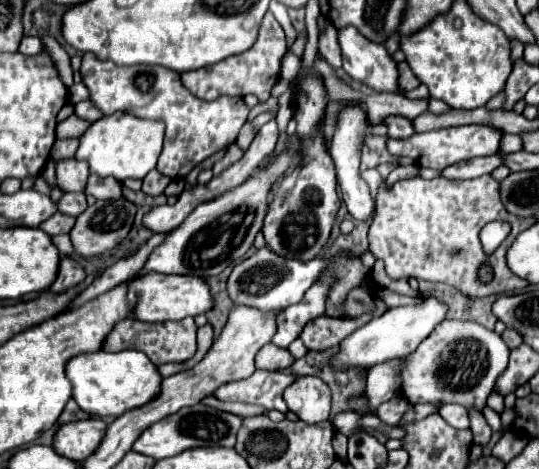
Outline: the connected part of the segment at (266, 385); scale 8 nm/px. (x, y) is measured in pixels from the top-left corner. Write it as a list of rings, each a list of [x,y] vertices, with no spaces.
[[[257,368],[249,378],[235,380],[219,386],[213,396],[219,400],[231,400],[231,402],[247,402],[247,404],[259,404],[267,410],[275,408],[283,414],[287,414],[287,404],[283,400],[283,390],[297,380],[295,374],[285,372],[267,372]]]

